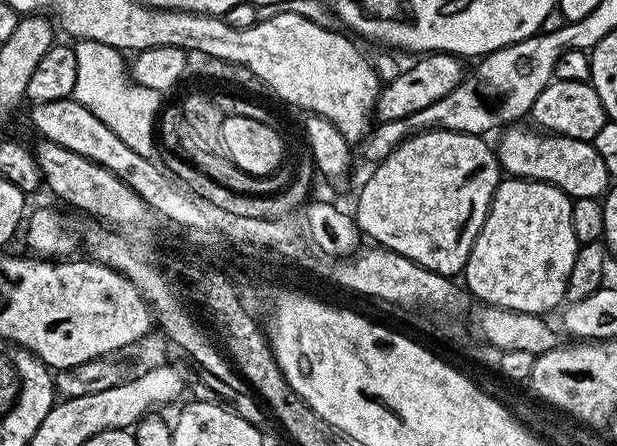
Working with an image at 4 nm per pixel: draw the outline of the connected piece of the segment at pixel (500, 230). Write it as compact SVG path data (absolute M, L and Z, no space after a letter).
M513 177L503 178L499 182L484 225L470 250L464 272L466 287L479 299L479 304L545 316L546 311L554 306L557 308L566 299L568 273L572 273L572 261L576 261L580 246L572 229L571 202L569 195L551 183Z

